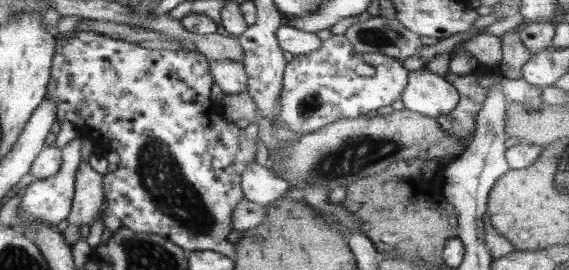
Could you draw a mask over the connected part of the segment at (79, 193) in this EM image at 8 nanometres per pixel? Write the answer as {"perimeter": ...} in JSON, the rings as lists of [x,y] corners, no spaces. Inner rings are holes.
{"perimeter":[[[80,136],[82,143],[82,162],[78,166],[76,172],[76,184],[74,200],[71,211],[65,219],[69,224],[74,226],[84,226],[84,224],[92,224],[98,214],[102,213],[104,205],[103,180],[104,174],[96,172],[88,160],[94,154],[92,148],[95,144],[90,139]]]}

